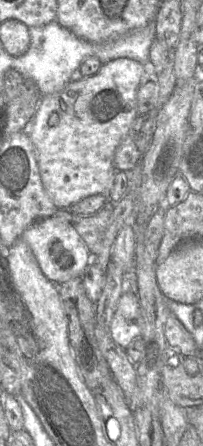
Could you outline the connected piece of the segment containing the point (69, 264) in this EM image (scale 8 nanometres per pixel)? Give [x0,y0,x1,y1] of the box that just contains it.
[20,216,92,285]

